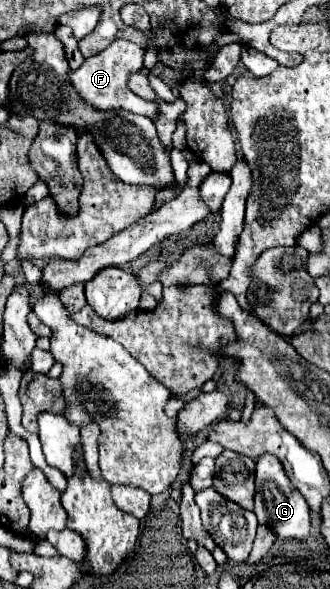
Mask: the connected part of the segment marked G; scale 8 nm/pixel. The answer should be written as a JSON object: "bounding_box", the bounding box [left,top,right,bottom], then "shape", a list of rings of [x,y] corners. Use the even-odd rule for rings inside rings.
{"bounding_box":[254,455,312,539],"shape":[[[262,455],[256,461],[256,499],[254,499],[254,513],[258,523],[268,527],[278,539],[308,539],[312,523],[310,523],[310,509],[300,495],[300,491],[290,483],[286,477],[282,463],[274,455]]]}

